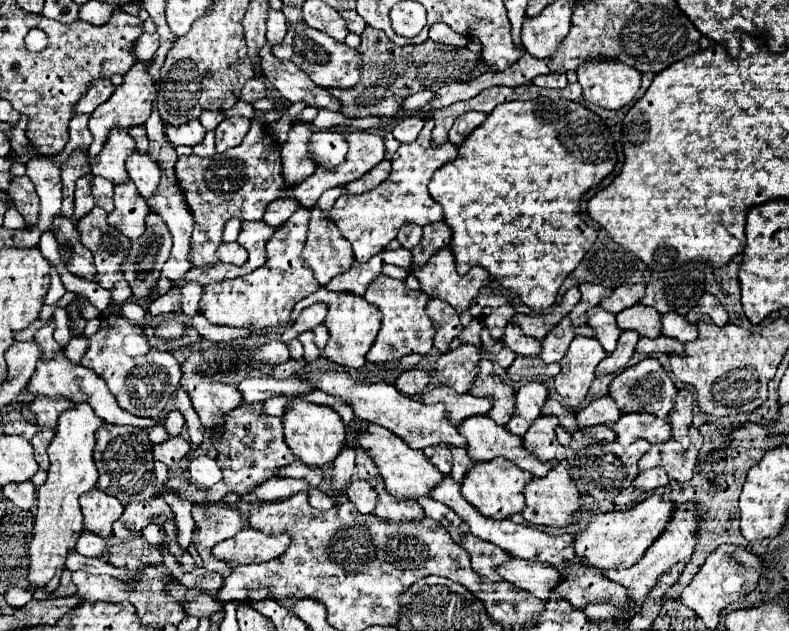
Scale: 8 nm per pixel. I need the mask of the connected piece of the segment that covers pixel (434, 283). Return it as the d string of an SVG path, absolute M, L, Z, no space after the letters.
M450 248L438 250L426 262L426 266L414 270L414 276L420 280L422 290L430 298L448 302L452 308L456 308L456 312L468 310L472 300L478 296L478 290L490 282L490 274L480 266L460 276L456 272L454 252Z

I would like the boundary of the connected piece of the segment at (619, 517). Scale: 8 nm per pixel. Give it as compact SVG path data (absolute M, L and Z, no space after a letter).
M650 496L648 500L636 504L626 512L606 512L596 514L586 532L576 534L576 554L584 556L586 566L608 570L608 568L630 568L644 552L654 544L654 540L666 530L672 520L674 504L660 496Z

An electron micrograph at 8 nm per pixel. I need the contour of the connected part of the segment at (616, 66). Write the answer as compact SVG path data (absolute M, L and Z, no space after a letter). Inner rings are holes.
M610 60L580 64L576 72L584 100L606 110L626 106L642 84L642 74L636 68Z

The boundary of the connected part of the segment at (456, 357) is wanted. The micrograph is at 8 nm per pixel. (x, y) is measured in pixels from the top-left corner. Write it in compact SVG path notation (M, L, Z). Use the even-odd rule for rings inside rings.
M464 344L456 350L442 354L436 362L436 378L444 384L454 388L456 392L468 392L480 372L480 350Z

